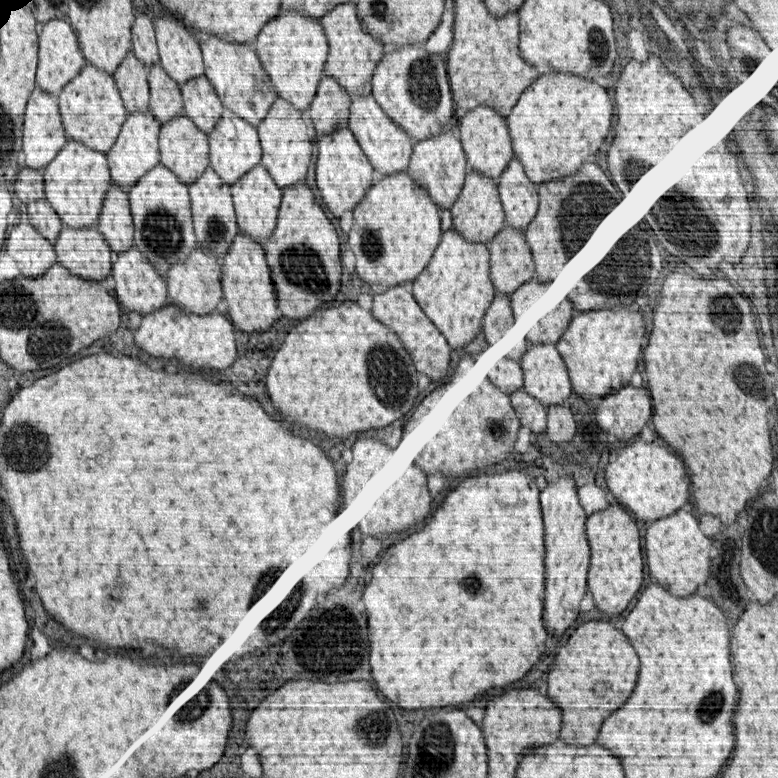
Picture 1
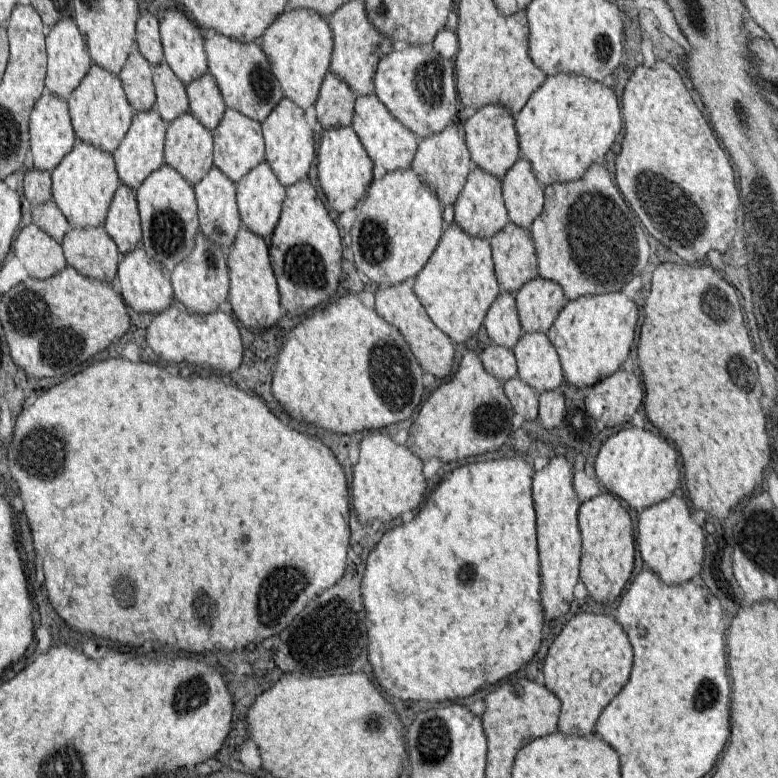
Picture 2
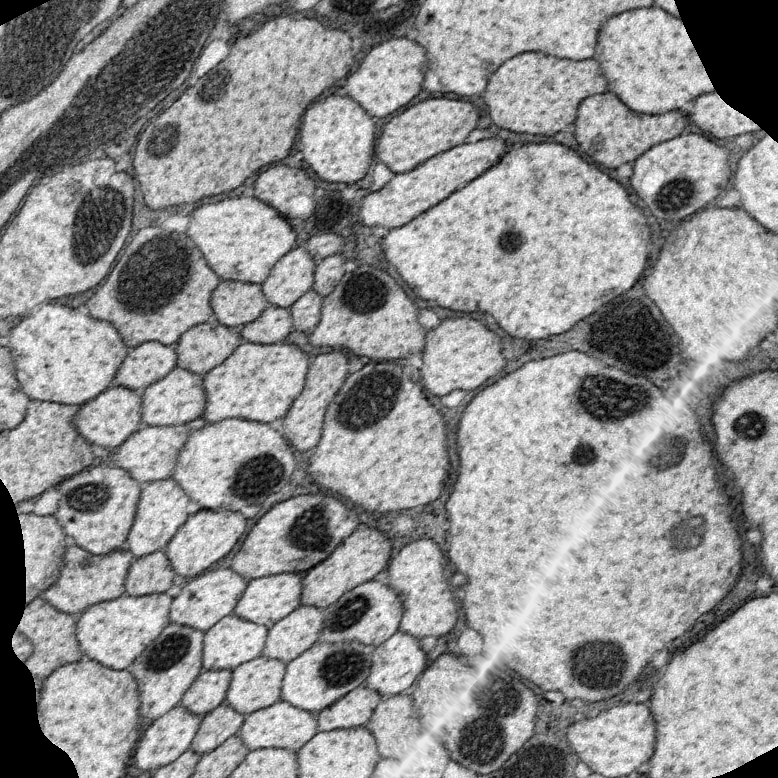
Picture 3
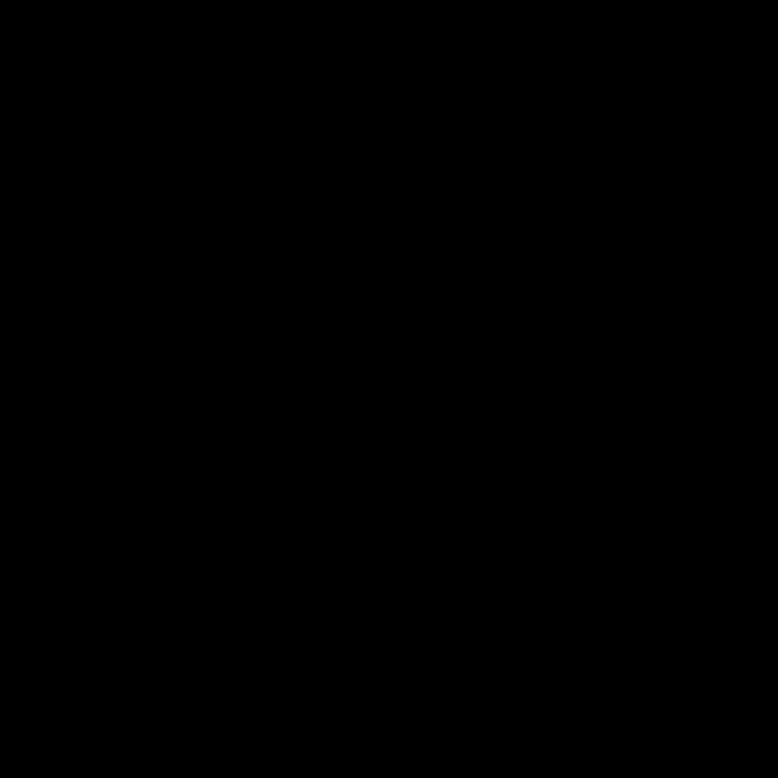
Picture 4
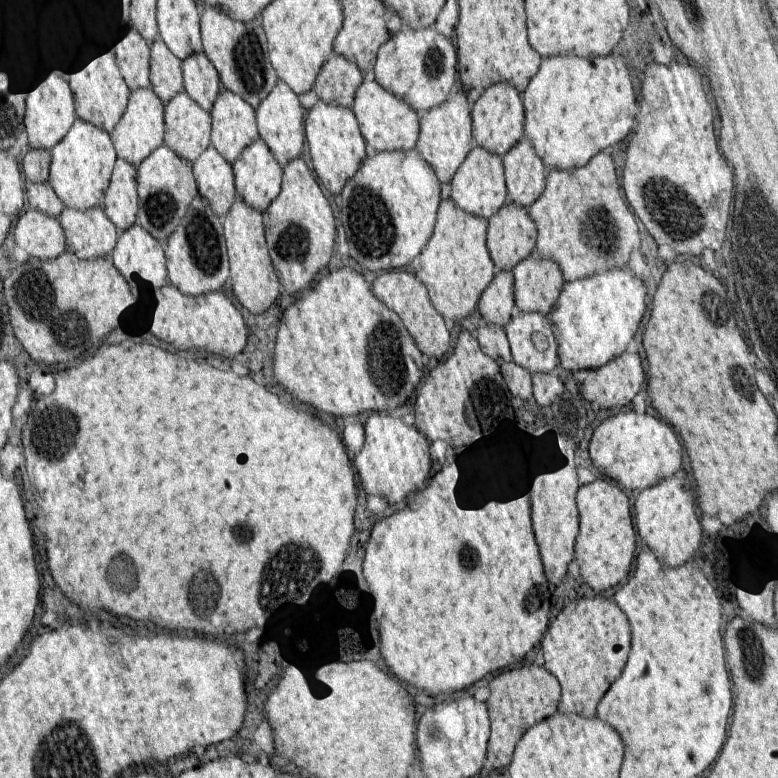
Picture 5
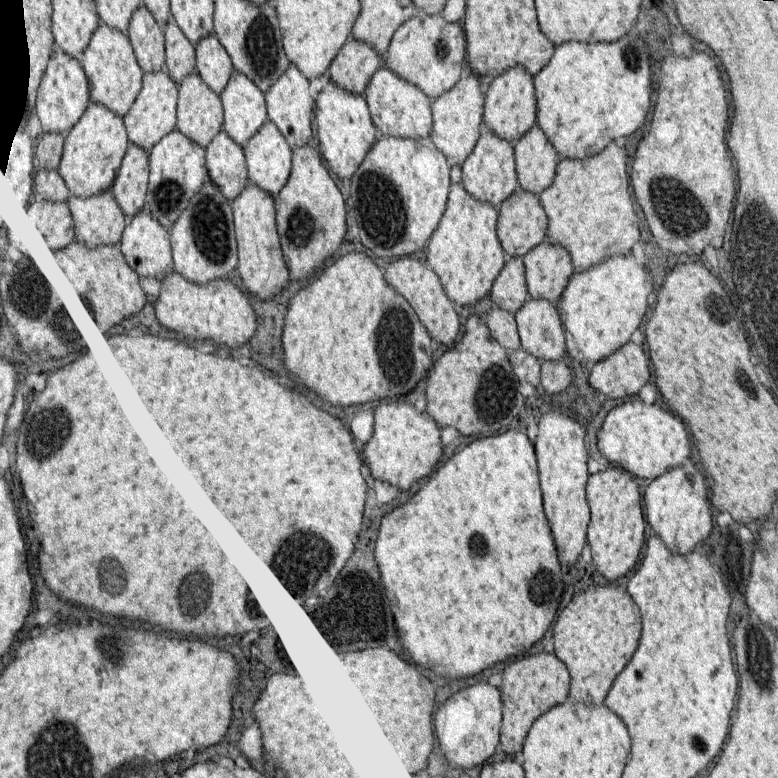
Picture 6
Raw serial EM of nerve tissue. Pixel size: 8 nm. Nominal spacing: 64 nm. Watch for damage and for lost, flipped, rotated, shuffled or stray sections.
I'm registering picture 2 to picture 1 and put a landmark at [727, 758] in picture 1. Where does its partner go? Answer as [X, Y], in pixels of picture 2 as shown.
[721, 752]

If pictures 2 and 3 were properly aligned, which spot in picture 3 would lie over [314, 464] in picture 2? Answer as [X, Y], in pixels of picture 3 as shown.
[487, 426]

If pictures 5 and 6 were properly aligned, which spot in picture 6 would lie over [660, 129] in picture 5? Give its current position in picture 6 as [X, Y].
[669, 123]

